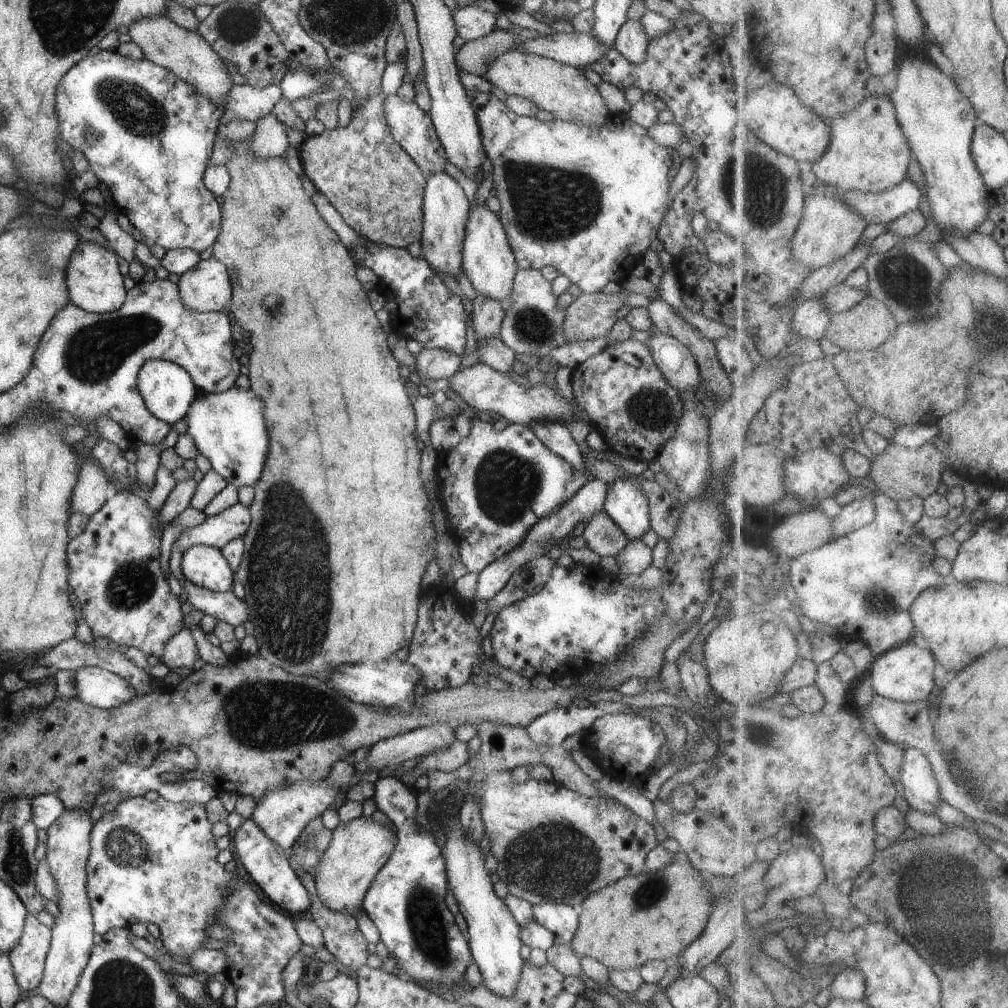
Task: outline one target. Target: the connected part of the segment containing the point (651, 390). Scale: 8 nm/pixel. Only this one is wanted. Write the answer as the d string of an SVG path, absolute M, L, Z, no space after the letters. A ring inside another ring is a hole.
M626 340L618 344L608 344L600 354L588 358L572 369L572 389L575 402L584 410L590 423L601 434L607 450L625 458L650 463L658 457L660 448L670 436L674 436L676 422L682 418L682 398L662 375L651 358L646 343Z

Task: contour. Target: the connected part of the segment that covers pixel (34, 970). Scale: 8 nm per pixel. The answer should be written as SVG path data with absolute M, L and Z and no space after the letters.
M31 913L18 944L8 952L14 977L22 991L37 990L44 978L45 960L51 946L52 930Z

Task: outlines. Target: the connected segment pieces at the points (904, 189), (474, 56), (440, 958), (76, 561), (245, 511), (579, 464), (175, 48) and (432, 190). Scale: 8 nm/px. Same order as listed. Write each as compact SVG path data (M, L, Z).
M910 178L886 192L842 191L840 196L852 210L866 216L870 224L889 225L908 212L918 210L922 199L926 198L920 186Z
M501 29L482 38L466 41L462 47L457 48L455 61L458 72L470 72L474 76L483 77L498 56L518 48L520 42L514 32Z
M375 777L374 802L378 809L394 823L396 830L396 846L390 854L388 862L380 868L378 874L362 902L362 909L375 924L380 933L380 940L389 952L389 957L397 961L396 976L405 981L425 987L426 984L456 984L462 986L466 981L466 968L473 961L466 935L458 929L455 916L448 911L445 904L448 891L448 876L444 856L439 844L431 832L426 832L414 820L418 814L418 792L409 784L403 783L396 777Z
M191 476L187 481L178 482L160 512L154 512L132 491L117 492L114 497L109 498L101 510L89 517L84 531L69 540L66 552L66 562L70 568L68 582L78 606L82 609L84 622L92 630L94 640L108 638L112 646L120 650L134 647L147 656L154 655L160 659L164 652L164 644L174 634L183 630L182 602L172 593L158 558L160 558L163 529L189 508L198 483Z
M236 502L234 506L218 515L207 517L202 524L184 529L177 541L183 552L198 545L206 545L222 551L230 540L245 536L250 524L249 508Z
M538 422L529 426L532 432L544 446L548 446L560 458L564 458L566 462L572 464L572 468L576 470L589 471L589 463L586 458L582 456L580 447L574 442L570 430L565 424L560 422Z
M150 16L134 22L128 28L128 35L144 53L144 58L152 64L164 67L176 78L192 84L202 96L206 96L212 104L222 106L226 110L226 98L237 83L228 65L214 50L197 34L180 28L167 16Z
M434 172L426 180L423 197L423 232L421 258L436 272L458 279L462 274L462 244L464 241L470 202L458 182L446 172Z

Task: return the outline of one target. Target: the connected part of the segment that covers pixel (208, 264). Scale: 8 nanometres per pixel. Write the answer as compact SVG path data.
M213 257L184 272L177 286L184 308L200 313L225 311L232 298L228 268Z

